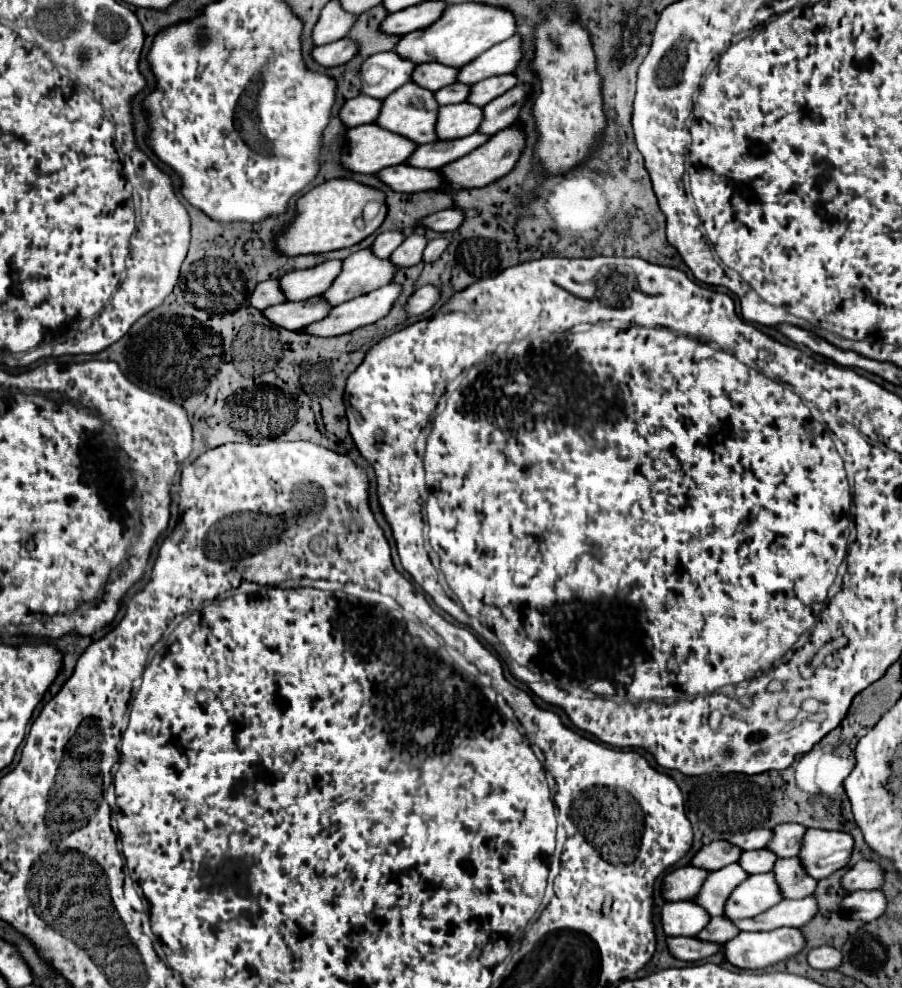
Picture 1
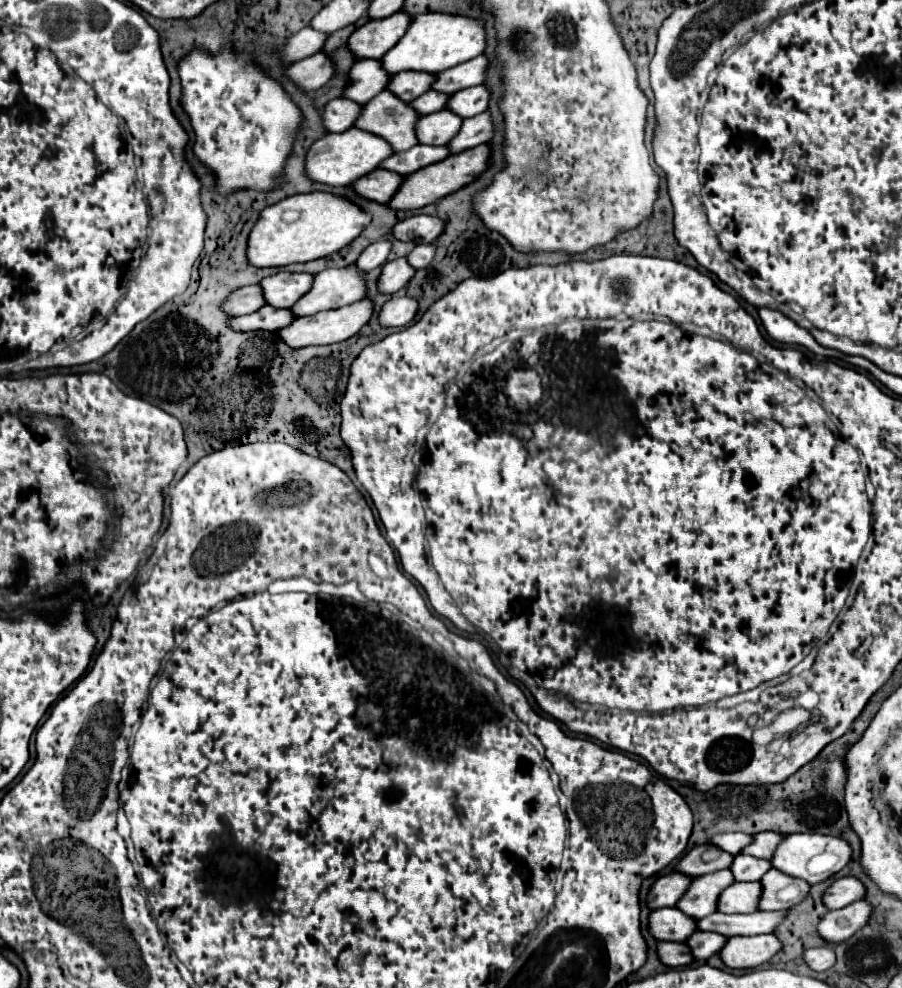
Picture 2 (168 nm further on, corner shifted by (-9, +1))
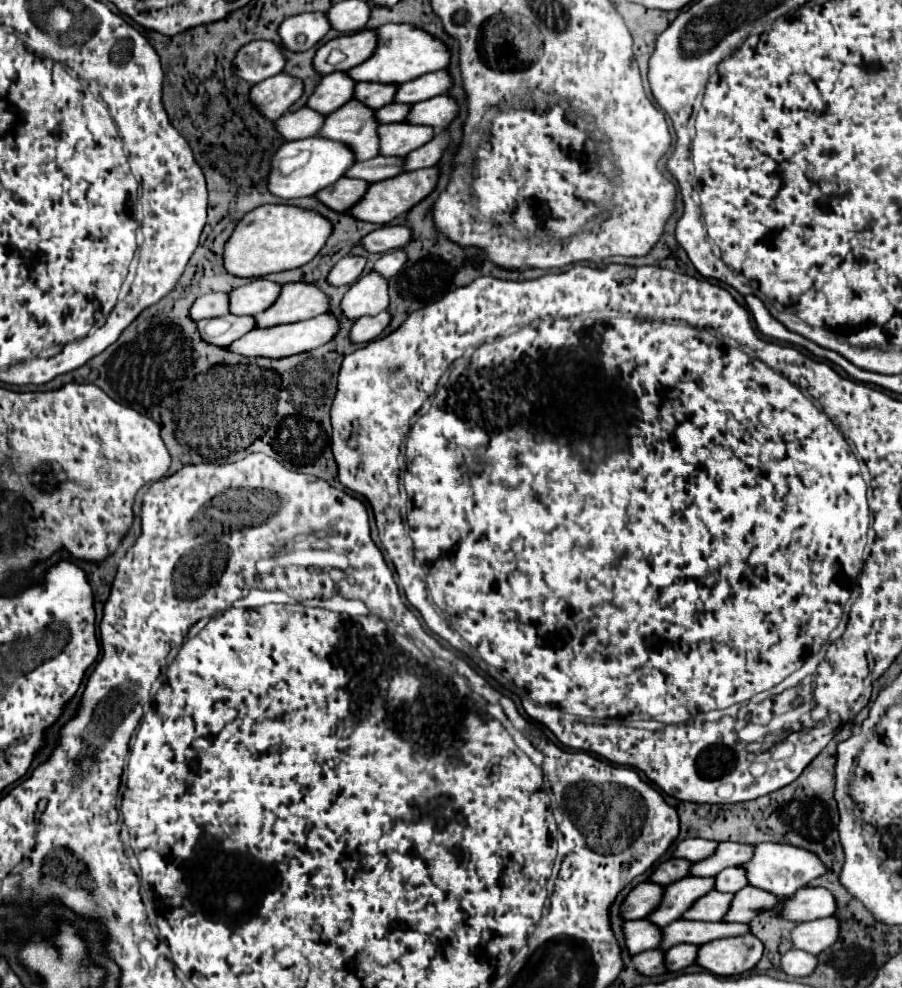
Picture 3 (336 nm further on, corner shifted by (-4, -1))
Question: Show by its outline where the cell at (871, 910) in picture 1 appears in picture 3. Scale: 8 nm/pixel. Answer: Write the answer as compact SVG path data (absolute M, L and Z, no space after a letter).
M835 915L827 919L815 919L809 923L799 923L791 933L793 947L819 955L839 939L839 925L841 921Z

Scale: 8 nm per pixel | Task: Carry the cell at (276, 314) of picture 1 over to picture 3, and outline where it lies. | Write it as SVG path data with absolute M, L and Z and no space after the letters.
M225 315L217 319L203 319L197 321L197 327L201 331L201 337L213 345L227 347L231 341L237 341L251 329L255 329L255 319L253 317L235 317L235 315Z

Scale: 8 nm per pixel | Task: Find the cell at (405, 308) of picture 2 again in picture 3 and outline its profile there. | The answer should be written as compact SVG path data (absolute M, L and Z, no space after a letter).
M383 311L375 317L361 317L359 321L355 321L355 325L351 329L351 341L355 341L355 343L371 341L371 339L379 337L385 331L385 327L389 327L389 323L391 323L389 311Z

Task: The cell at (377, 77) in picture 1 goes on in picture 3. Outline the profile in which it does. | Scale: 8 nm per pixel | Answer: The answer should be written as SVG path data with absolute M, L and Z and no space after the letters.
M335 71L331 75L325 75L315 93L309 97L307 107L327 115L335 109L343 107L347 101L353 99L355 93L355 81L345 71Z

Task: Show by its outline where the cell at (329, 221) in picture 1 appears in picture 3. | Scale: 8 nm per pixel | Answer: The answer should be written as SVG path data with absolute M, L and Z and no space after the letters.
M261 205L249 211L225 245L225 269L237 277L265 277L269 273L297 269L311 261L331 237L331 221L313 209L293 205Z

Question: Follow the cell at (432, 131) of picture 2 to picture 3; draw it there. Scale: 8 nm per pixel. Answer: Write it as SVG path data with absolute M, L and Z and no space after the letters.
M407 121L387 123L379 127L381 137L381 153L383 155L399 155L405 157L421 145L429 143L435 135L435 129L429 125L411 125Z

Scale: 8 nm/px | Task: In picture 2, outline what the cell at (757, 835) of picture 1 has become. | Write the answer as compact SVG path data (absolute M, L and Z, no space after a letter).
M718 833L708 843L720 847L722 851L728 851L732 855L738 855L750 841L752 841L752 837L750 835L744 835L744 833Z

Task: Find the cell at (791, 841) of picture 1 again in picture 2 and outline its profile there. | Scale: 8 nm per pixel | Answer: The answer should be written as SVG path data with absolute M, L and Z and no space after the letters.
M772 831L758 833L756 837L752 837L752 843L742 849L742 853L744 855L754 855L754 857L760 857L760 859L770 859L778 839L780 839L780 835L774 835Z

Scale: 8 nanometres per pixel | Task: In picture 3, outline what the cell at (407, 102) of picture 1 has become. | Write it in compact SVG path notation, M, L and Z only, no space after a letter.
M351 99L341 109L327 115L327 121L319 135L345 143L353 149L357 161L367 161L379 155L379 121L375 121L375 109Z

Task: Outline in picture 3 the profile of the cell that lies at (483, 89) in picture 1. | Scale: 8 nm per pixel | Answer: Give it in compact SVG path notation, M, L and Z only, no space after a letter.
M439 95L421 103L415 103L407 121L415 125L431 125L435 129L447 129L459 115L459 105L449 95Z

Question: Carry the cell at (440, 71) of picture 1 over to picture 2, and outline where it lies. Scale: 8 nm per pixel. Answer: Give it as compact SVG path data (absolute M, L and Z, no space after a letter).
M404 71L392 75L386 89L402 101L412 101L428 91L428 83L432 83L432 75L420 75L420 71Z

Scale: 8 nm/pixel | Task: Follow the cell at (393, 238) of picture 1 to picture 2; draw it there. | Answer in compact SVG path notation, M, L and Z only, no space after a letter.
M376 241L360 253L360 257L356 259L356 267L360 271L372 271L386 261L388 253L390 253L390 243L388 241Z

